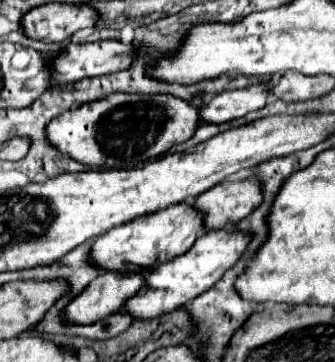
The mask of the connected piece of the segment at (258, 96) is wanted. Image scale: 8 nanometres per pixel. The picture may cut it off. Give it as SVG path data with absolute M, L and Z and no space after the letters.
M256 84L256 86L234 90L234 92L222 92L202 106L200 122L224 124L230 120L238 120L246 116L248 112L254 112L266 106L268 94L270 92L266 84Z

